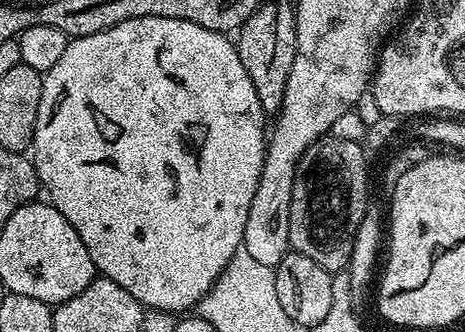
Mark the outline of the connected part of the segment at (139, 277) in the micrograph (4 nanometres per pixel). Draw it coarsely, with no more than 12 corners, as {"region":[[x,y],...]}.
{"region":[[137,17],[42,78],[39,186],[147,310],[236,255],[268,117]]}

